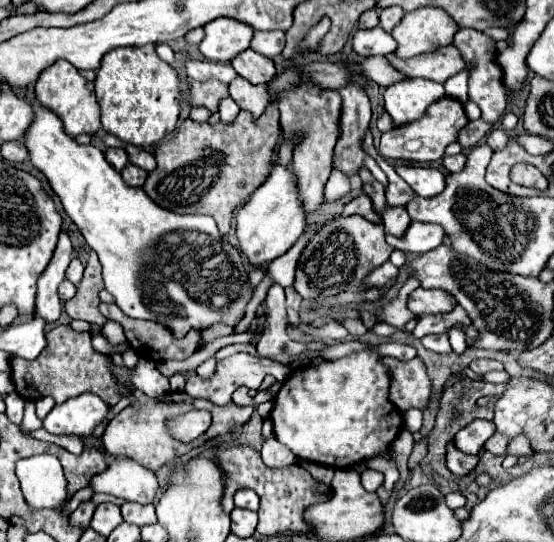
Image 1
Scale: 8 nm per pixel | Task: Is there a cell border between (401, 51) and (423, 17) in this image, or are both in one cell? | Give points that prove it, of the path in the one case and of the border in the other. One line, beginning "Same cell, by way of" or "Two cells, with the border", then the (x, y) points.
Same cell, by way of (414, 32)

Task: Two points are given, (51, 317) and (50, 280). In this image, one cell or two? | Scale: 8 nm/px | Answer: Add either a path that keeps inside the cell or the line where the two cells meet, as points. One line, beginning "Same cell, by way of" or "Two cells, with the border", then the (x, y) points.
Same cell, by way of (45, 309)

